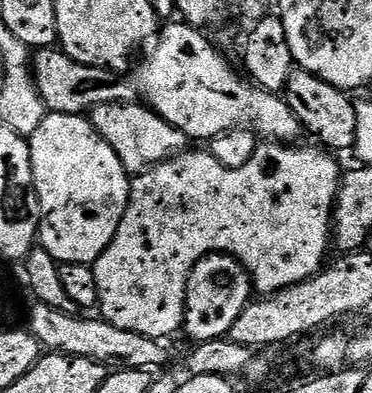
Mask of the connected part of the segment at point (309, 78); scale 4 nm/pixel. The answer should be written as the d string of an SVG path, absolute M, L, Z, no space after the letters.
M294 69L288 77L284 98L292 113L296 113L296 117L302 122L307 136L315 135L319 139L317 142L331 153L353 152L356 141L356 109L355 100L347 92L336 85L328 85L328 81L312 73Z

